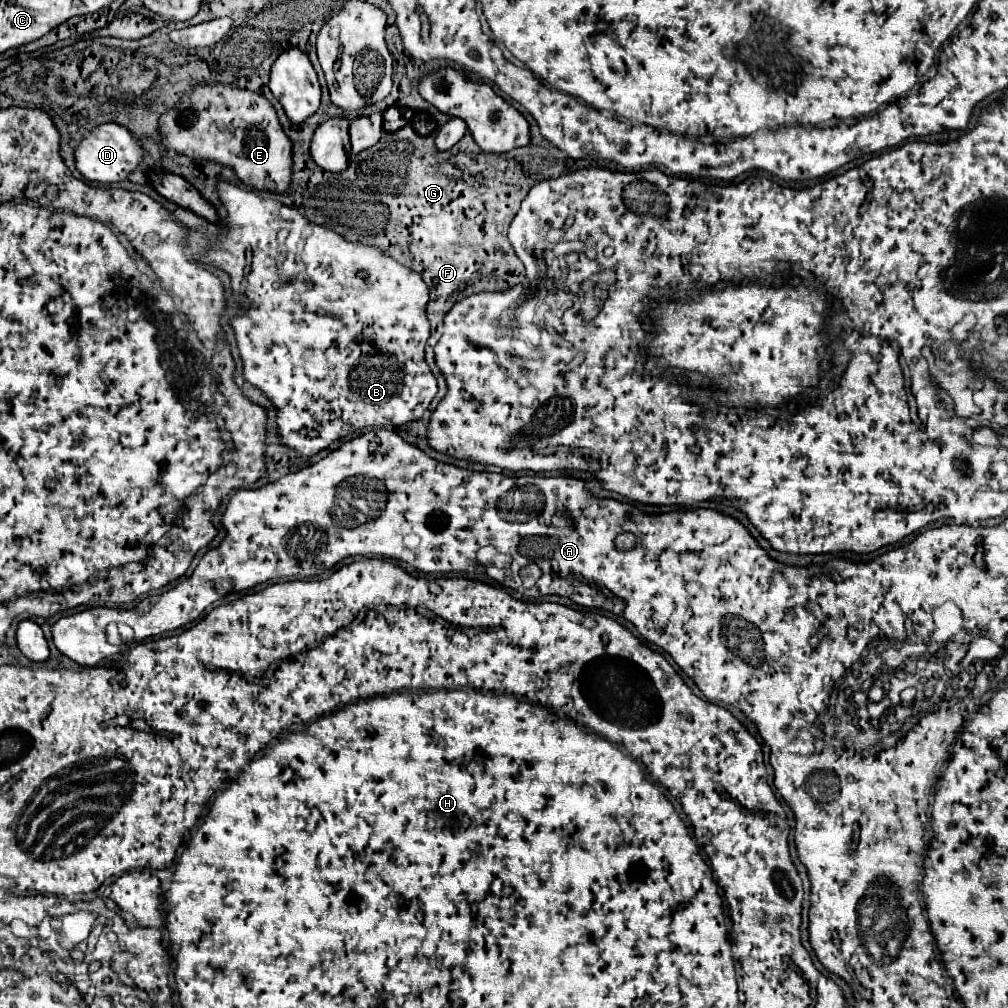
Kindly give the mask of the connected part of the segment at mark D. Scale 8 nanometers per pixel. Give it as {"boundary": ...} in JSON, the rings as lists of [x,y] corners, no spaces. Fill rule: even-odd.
{"boundary":[[[111,122],[95,126],[85,138],[81,138],[79,144],[75,146],[73,158],[75,158],[75,168],[83,174],[85,180],[113,184],[125,180],[129,172],[143,162],[143,154],[145,152],[141,148],[141,142],[137,142],[137,138],[133,138],[133,134],[129,134],[129,130],[125,130],[123,126]]]}

